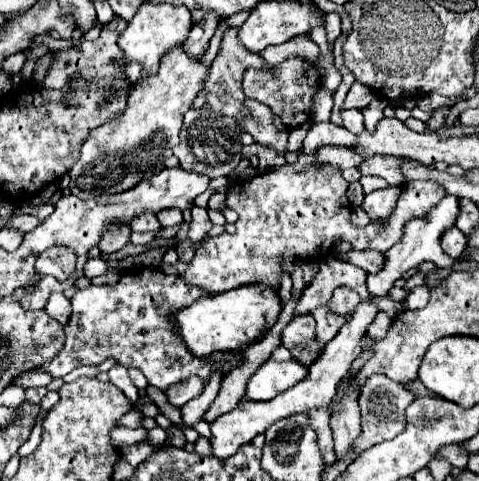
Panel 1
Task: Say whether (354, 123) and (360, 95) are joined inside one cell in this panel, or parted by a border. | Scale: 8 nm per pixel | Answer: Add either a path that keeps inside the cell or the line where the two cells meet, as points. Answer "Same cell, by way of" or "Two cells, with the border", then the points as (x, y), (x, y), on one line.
Two cells, with the border (342, 109), (358, 108), (362, 111)

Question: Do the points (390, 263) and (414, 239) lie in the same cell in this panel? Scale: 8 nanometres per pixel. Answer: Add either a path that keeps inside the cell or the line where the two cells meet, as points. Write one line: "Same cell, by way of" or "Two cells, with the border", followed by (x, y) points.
Same cell, by way of (410, 245)

